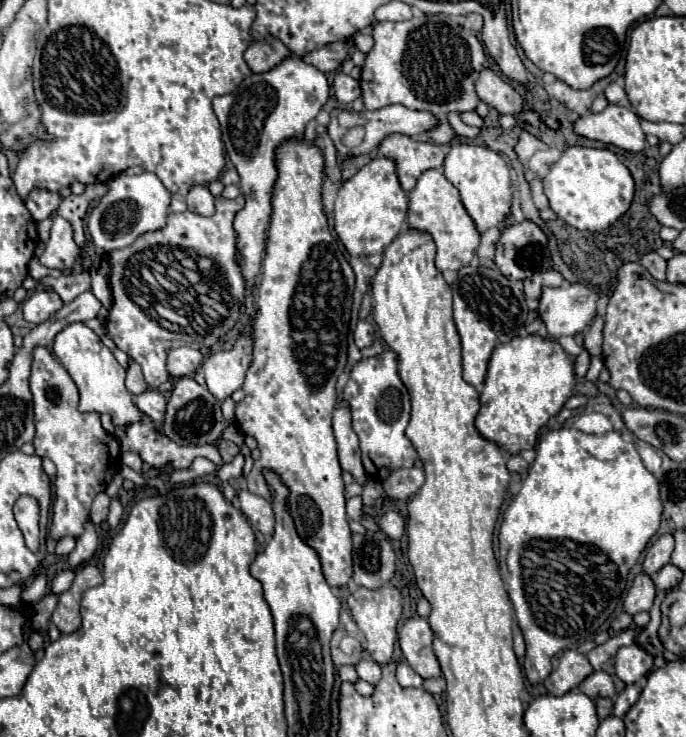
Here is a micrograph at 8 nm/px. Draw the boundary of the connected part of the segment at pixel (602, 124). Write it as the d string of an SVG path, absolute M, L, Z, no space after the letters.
M608 105L600 113L590 113L574 121L574 131L586 139L616 145L630 153L638 153L646 145L640 129L640 117L626 107Z

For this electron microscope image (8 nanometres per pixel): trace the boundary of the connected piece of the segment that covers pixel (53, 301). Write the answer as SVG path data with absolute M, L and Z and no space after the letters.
M34 291L30 295L30 299L26 299L22 303L22 309L24 309L24 319L28 323L34 323L34 325L40 325L44 321L48 321L48 317L52 317L52 313L56 313L56 309L60 309L62 299L58 297L56 291L48 293L48 291Z

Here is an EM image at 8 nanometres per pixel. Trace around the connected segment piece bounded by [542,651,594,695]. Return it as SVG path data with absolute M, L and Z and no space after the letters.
M564 651L558 663L558 669L554 669L542 683L548 693L552 695L564 695L572 687L578 687L580 681L584 681L592 673L592 665L588 659L578 651Z

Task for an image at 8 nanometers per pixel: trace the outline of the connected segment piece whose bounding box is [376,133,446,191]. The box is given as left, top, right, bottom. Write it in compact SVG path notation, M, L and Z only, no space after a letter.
M390 135L382 141L376 155L392 157L398 165L398 177L404 191L412 191L418 177L428 169L444 165L446 149L430 141L414 141L406 135Z

